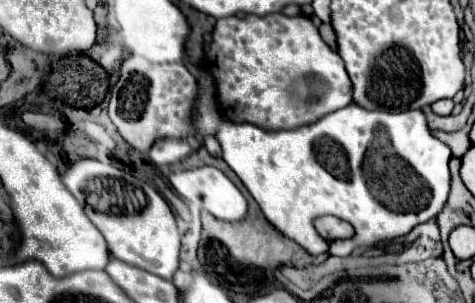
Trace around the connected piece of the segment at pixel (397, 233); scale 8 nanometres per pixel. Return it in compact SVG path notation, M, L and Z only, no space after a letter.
M352 102L346 108L340 108L340 110L332 112L332 114L326 114L318 122L304 124L304 126L298 126L298 128L292 128L292 130L278 130L278 132L268 132L268 130L262 130L262 128L258 128L254 124L232 124L228 120L222 120L216 138L218 138L220 146L222 146L224 162L236 172L236 176L248 188L252 198L258 202L262 214L266 216L266 220L274 228L278 228L284 236L288 236L290 240L300 244L308 254L312 255L326 253L329 250L329 242L324 240L314 228L314 218L318 218L318 216L334 214L334 216L342 218L342 220L346 220L346 222L350 222L354 226L354 236L350 240L342 240L340 242L340 256L350 256L352 250L358 248L358 246L376 246L378 242L386 242L386 240L394 240L394 238L406 236L414 226L436 218L440 214L442 206L446 204L448 192L450 192L450 172L448 172L448 160L452 158L450 148L430 134L430 128L428 128L428 122L426 122L426 116L424 116L422 110L408 110L408 112L394 114L394 112L366 110L366 108L362 108L362 106Z

